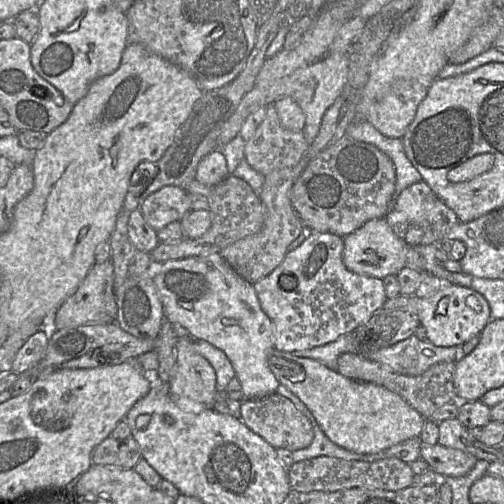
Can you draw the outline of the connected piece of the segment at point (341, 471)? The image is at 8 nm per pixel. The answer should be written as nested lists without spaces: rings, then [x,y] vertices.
[[[319,456],[294,462],[287,468],[287,473],[291,489],[302,493],[335,492],[350,488],[397,491],[413,485],[414,478],[414,472],[410,464],[395,457],[365,462]]]

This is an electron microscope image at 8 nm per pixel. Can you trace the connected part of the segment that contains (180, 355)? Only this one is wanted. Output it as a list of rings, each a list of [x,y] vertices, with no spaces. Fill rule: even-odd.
[[[183,331],[176,342],[176,364],[168,386],[171,396],[186,397],[213,409],[217,392],[216,374],[203,356],[195,351],[195,339]]]

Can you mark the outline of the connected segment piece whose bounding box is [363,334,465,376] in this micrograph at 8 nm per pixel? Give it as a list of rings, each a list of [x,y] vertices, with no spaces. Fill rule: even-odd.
[[[413,334],[394,345],[376,349],[363,356],[389,366],[396,373],[417,376],[436,363],[457,362],[465,355],[461,355],[461,346],[435,346]]]

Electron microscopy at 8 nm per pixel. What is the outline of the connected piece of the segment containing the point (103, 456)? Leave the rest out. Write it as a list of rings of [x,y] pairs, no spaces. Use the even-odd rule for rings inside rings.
[[[110,436],[94,449],[92,464],[134,469],[141,458],[141,450],[132,436],[125,439],[114,439]]]

